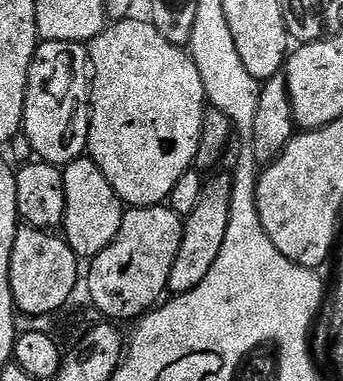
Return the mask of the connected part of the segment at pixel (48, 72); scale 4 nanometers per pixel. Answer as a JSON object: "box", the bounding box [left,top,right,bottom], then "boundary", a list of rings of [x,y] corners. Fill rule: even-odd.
{"box":[22,40,92,166],"boundary":[[[46,40],[37,43],[36,53],[28,71],[22,135],[30,138],[33,153],[43,163],[63,166],[81,159],[87,153],[92,73],[92,59],[88,56],[87,47],[83,43],[62,42],[61,40]]]}

